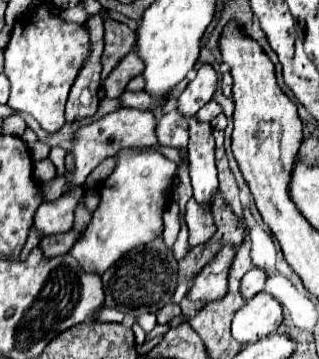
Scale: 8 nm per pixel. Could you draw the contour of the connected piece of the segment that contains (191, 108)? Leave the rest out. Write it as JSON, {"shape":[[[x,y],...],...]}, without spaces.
{"shape":[[[200,65],[198,73],[196,73],[196,79],[188,83],[188,87],[182,91],[182,95],[178,97],[178,111],[184,115],[184,117],[194,117],[198,113],[198,109],[202,105],[206,105],[214,91],[216,91],[216,71],[212,69],[212,65]]]}

